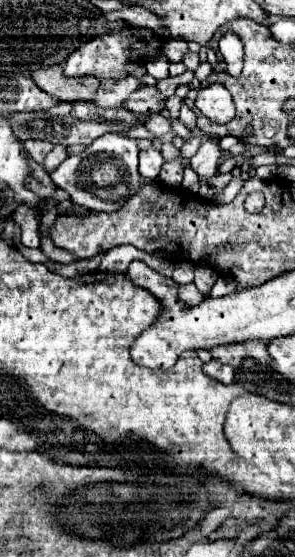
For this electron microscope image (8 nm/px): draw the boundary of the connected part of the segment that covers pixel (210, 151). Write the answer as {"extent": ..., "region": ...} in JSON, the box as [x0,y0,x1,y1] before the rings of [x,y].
{"extent":[190,138,222,176],"region":[[[208,138],[202,142],[196,156],[190,160],[190,166],[194,172],[198,172],[198,176],[214,176],[220,158],[222,158],[220,144],[216,140]]]}

